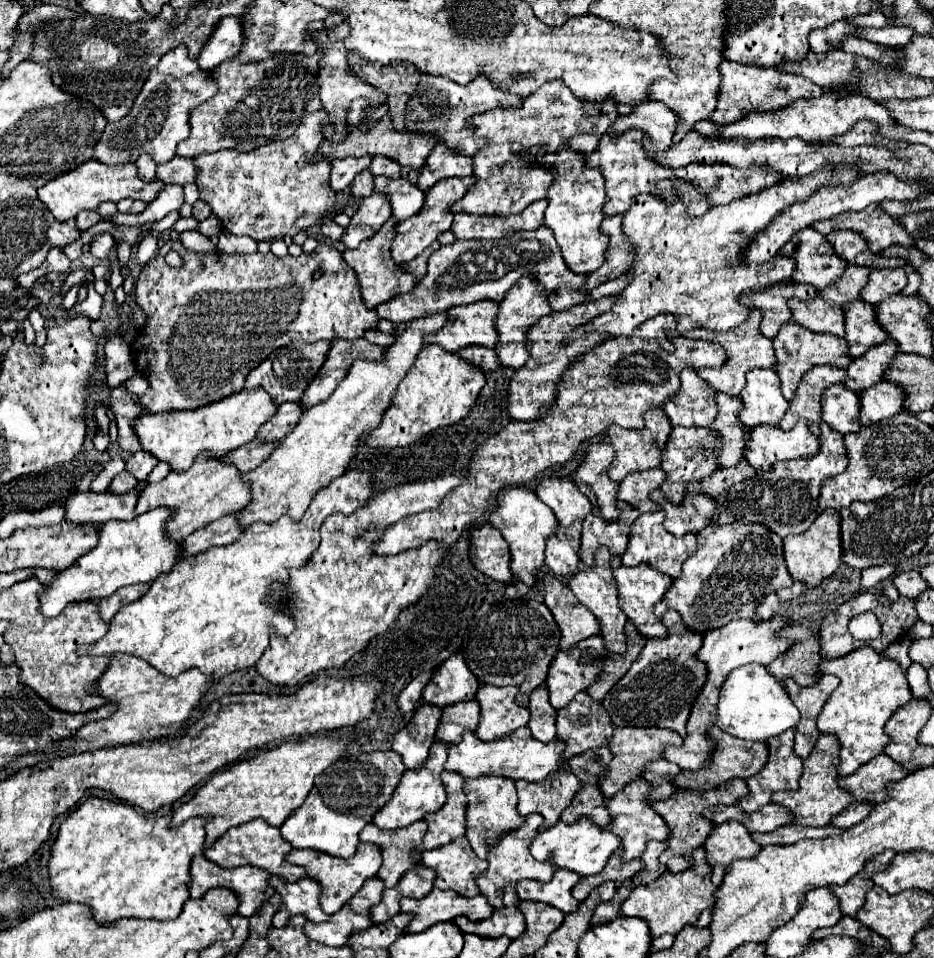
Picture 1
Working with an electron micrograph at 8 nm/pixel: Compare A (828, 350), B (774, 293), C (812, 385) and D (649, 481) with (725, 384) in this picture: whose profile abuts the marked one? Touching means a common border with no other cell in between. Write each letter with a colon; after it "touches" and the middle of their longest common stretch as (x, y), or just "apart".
A: touches (774, 352)
B: touches (760, 322)
C: apart
D: apart

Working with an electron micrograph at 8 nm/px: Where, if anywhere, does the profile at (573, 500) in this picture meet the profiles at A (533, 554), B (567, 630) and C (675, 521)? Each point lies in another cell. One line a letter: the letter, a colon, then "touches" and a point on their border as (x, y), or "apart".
A: touches (553, 531)
B: touches (555, 574)
C: apart

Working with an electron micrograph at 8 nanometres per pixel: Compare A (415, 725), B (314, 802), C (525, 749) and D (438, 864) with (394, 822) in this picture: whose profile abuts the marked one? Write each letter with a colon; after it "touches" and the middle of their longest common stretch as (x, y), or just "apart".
A: touches (424, 760)
B: touches (390, 796)
C: touches (446, 757)
D: apart

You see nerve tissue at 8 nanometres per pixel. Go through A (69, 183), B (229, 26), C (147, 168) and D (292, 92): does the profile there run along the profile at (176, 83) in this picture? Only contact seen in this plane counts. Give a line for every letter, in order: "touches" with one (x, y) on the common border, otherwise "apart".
A: touches (112, 165)
B: touches (200, 68)
C: touches (148, 155)
D: touches (195, 107)

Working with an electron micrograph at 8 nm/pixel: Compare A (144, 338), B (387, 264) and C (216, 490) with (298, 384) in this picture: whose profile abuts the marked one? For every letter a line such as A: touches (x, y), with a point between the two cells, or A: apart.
A: touches (281, 347)
B: apart
C: apart

